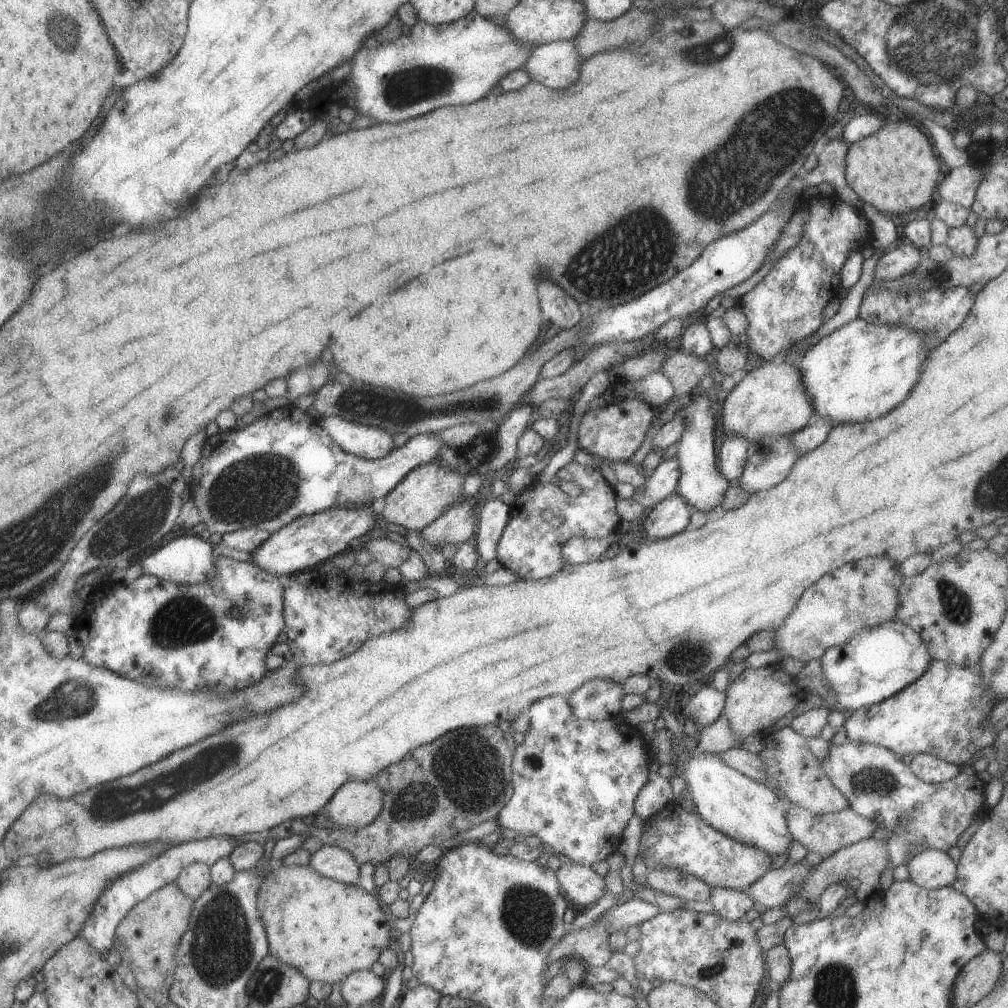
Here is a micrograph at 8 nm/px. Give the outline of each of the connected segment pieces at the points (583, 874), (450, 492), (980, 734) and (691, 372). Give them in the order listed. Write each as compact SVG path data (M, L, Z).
M568 861L562 863L554 873L562 894L575 910L593 906L606 891L603 877L596 874L593 867Z
M439 460L426 462L412 468L385 496L380 513L386 522L399 524L408 530L421 531L430 522L439 518L443 512L461 500L463 476L449 469Z
M931 659L927 670L915 682L881 702L854 710L851 716L845 719L842 729L847 742L877 745L893 752L898 758L906 754L927 753L961 767L970 763L977 755L987 753L995 741L997 733L994 733L984 720L995 702L997 700L992 691L984 687L978 662L968 667L960 667Z
M668 351L666 359L660 364L657 372L665 375L673 389L673 395L665 404L659 420L668 422L674 413L685 405L689 396L698 390L697 384L703 375L708 375L711 366L687 351Z

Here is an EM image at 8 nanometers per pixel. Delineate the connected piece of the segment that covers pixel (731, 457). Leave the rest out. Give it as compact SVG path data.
M725 437L719 446L719 472L729 480L739 480L746 463L748 441L741 437Z

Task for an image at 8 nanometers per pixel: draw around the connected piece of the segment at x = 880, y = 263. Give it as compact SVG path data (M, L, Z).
M900 240L898 245L879 257L874 265L875 281L892 281L912 273L921 261L918 248L911 242Z

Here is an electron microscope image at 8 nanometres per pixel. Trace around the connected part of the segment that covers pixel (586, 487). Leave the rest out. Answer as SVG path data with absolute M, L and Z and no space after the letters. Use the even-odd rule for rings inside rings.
M572 460L556 472L555 481L532 483L509 503L510 515L496 544L496 559L501 567L509 568L520 579L539 580L560 571L566 564L561 547L573 537L605 538L619 529L620 517L615 511L614 490L595 467ZM559 482L576 482L582 492L569 496L561 491Z

